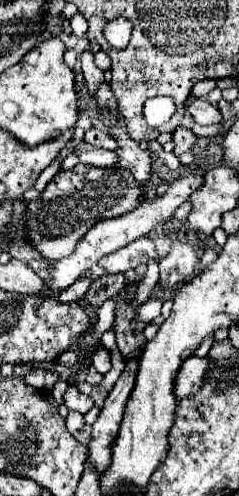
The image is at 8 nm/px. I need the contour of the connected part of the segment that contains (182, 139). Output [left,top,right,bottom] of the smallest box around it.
[174,127,196,155]

